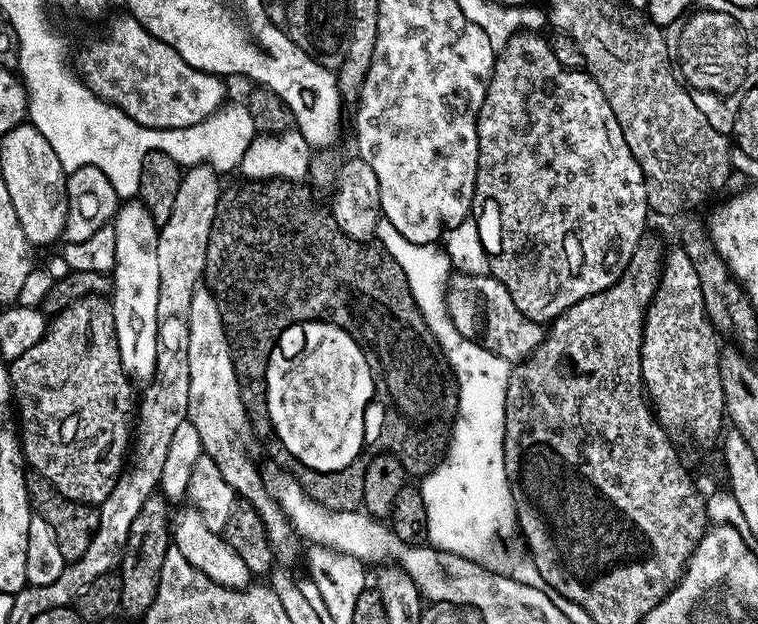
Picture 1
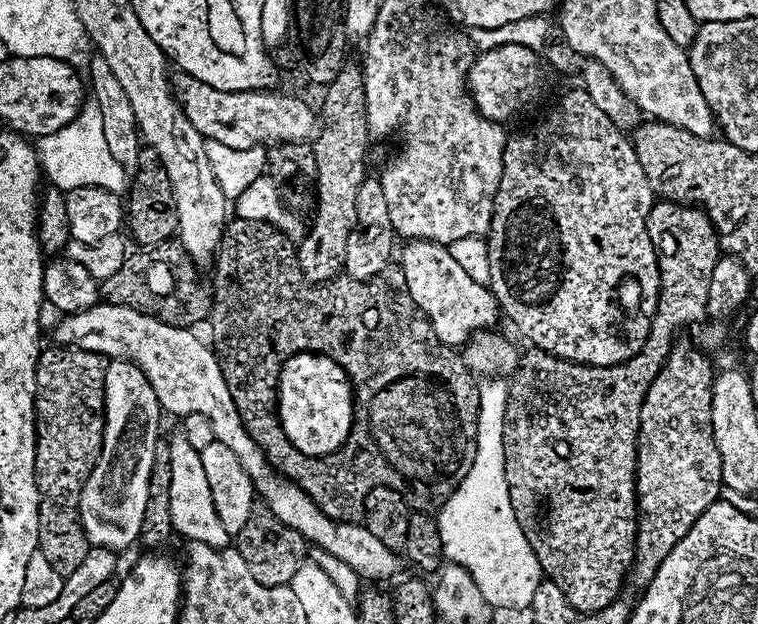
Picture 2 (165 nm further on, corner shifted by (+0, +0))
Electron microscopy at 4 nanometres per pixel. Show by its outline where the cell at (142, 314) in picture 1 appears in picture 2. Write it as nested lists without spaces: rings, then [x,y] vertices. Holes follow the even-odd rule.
[[[109,359],[104,368],[104,441],[98,462],[78,501],[78,515],[89,545],[121,550],[120,548],[128,548],[139,541],[142,518],[146,514],[150,470],[154,466],[156,445],[161,439],[160,416],[162,417],[162,409],[154,394],[154,386],[150,386],[146,374],[138,365],[129,360]]]

